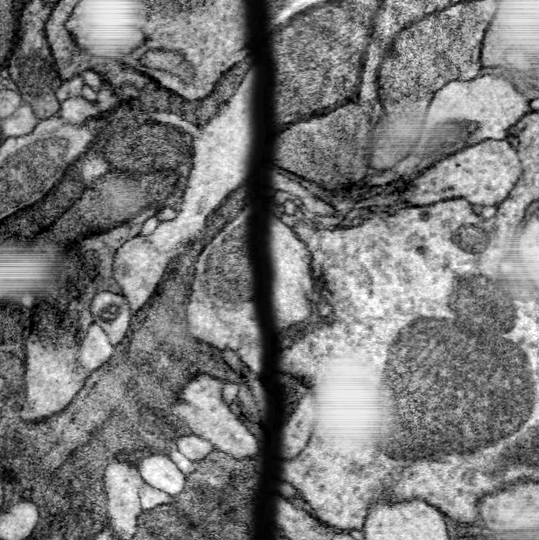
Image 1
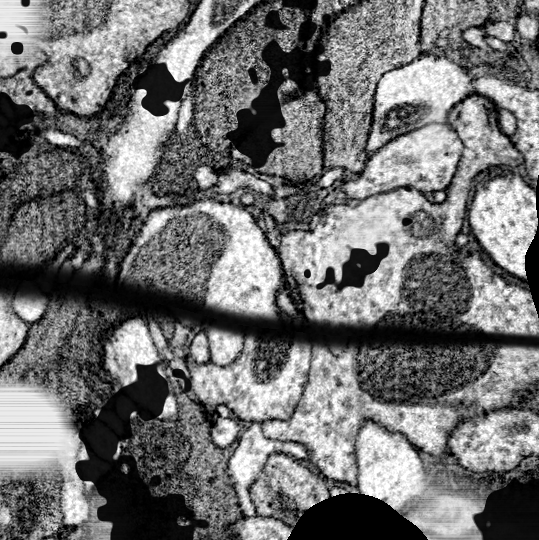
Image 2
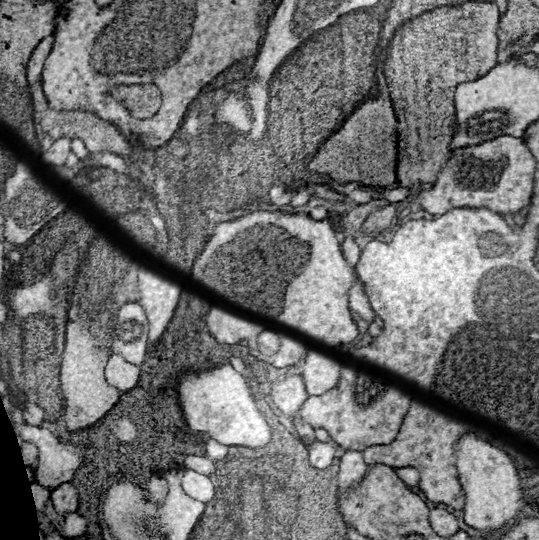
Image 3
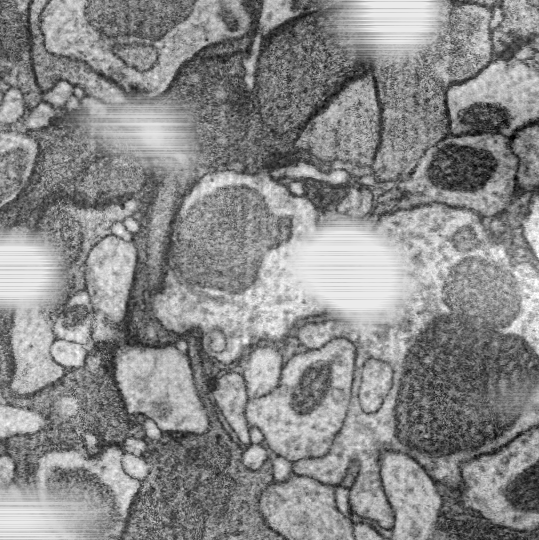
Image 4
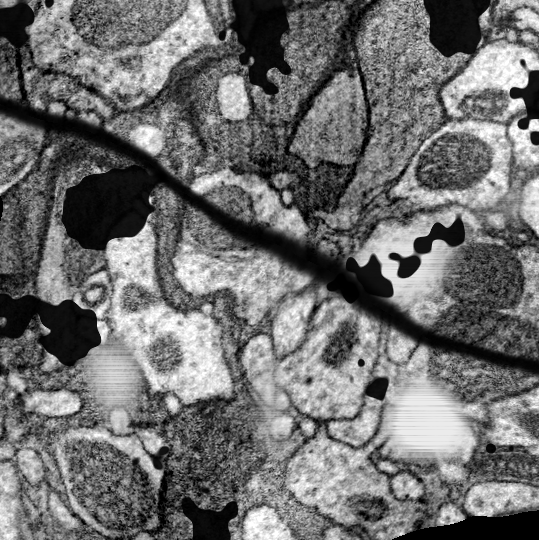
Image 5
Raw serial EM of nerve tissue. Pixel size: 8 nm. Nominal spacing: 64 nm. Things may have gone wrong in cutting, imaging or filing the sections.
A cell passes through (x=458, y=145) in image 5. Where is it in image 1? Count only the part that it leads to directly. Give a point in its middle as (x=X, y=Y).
(x=485, y=173)

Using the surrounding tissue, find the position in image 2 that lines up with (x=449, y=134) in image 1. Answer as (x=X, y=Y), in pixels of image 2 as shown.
(x=395, y=125)

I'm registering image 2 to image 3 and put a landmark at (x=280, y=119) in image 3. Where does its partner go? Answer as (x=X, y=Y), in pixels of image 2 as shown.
(x=202, y=99)

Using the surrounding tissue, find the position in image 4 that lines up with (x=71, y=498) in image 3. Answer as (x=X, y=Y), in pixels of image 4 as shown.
(x=11, y=467)

